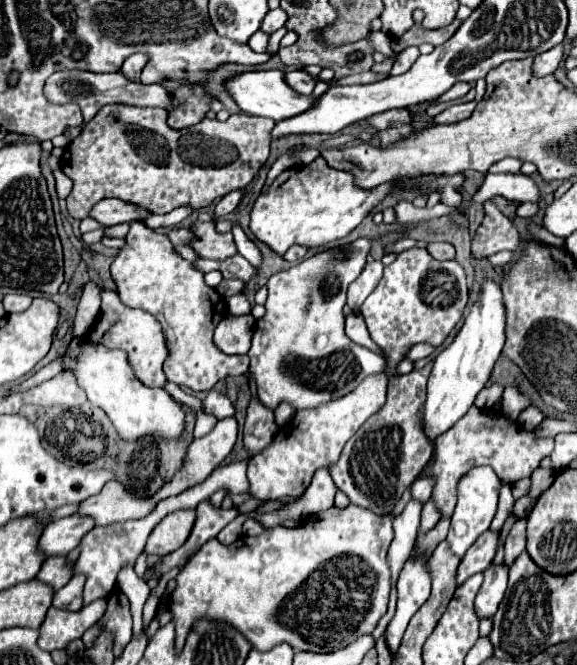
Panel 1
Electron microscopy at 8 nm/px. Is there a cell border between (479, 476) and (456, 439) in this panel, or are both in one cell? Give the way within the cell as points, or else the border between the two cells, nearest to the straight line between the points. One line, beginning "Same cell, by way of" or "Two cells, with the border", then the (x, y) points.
Two cells, with the border (451, 518), (457, 501), (459, 476), (465, 475), (471, 468), (477, 466), (490, 466), (503, 482)

